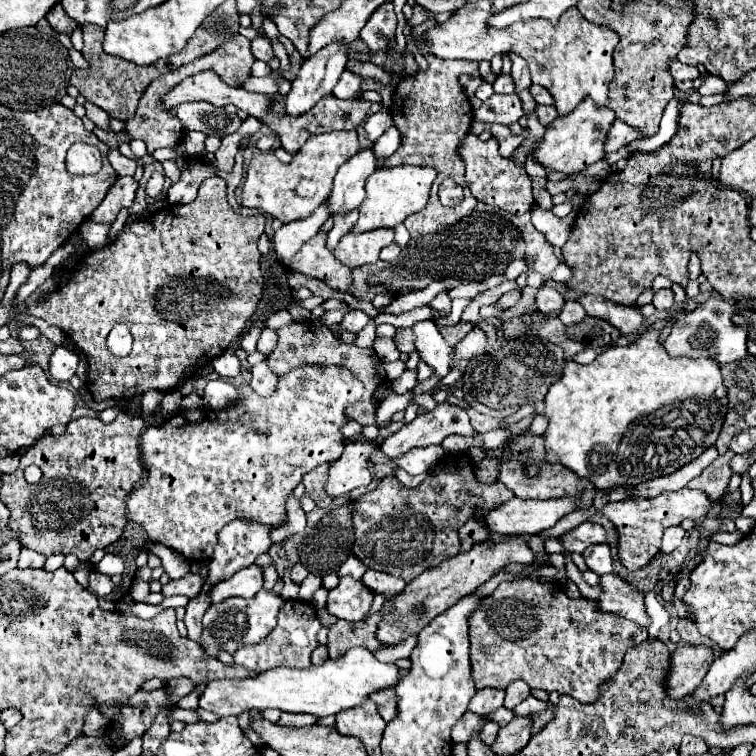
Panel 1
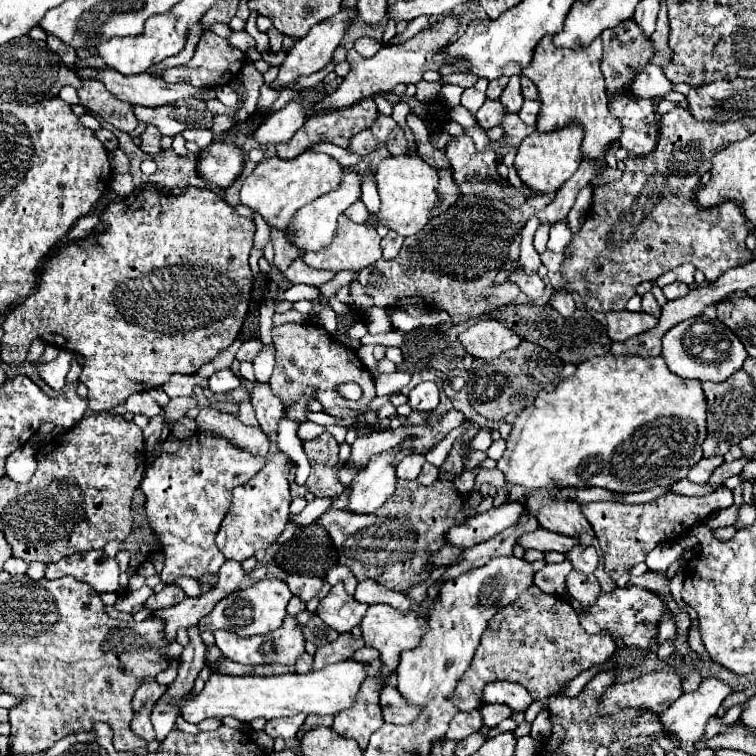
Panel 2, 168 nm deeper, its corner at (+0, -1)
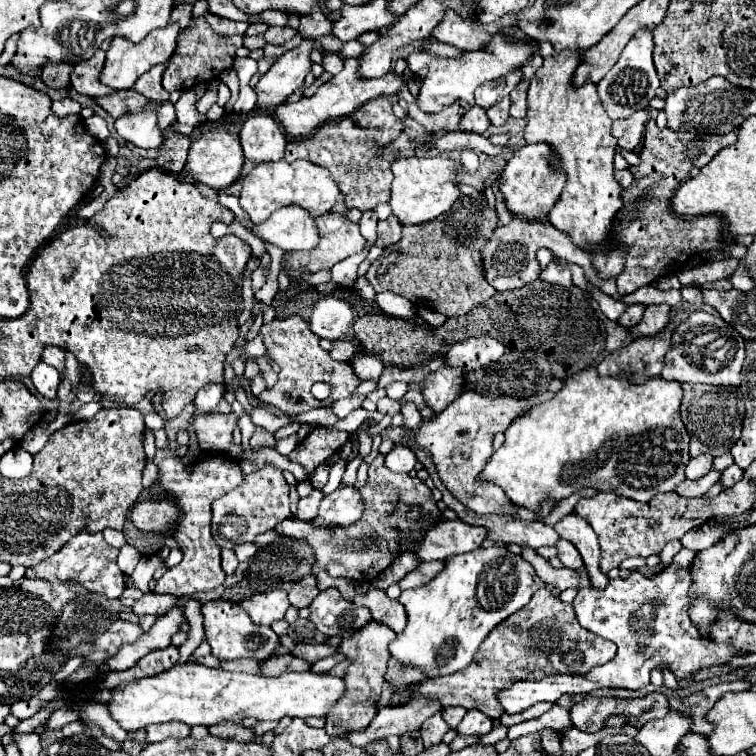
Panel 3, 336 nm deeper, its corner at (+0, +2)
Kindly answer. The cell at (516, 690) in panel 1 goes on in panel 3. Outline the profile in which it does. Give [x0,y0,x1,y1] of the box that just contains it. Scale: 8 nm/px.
[455,710,493,736]

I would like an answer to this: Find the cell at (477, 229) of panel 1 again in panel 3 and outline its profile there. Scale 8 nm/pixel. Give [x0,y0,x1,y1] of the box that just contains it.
[365,186,497,316]

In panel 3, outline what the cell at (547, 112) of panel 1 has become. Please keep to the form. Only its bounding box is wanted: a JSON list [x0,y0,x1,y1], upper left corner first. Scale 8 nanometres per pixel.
[511,80,529,118]

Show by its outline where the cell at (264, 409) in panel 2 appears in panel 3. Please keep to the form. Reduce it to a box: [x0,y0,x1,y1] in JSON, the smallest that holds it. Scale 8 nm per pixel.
[211,466,291,548]

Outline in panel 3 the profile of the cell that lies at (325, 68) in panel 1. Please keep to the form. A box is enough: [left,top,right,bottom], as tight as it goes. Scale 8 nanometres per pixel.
[239,114,287,164]

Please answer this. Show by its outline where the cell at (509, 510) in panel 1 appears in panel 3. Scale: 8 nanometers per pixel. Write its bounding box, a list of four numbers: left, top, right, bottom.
[413,520,485,562]

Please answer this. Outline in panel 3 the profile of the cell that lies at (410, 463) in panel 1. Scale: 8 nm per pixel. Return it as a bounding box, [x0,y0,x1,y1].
[385,446,417,472]

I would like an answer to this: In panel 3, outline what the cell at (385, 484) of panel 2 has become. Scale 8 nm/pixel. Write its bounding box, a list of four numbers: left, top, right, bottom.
[311,486,365,528]

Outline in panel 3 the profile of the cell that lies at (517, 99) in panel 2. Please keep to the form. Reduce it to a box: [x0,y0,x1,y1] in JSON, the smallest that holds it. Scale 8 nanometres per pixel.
[487,98,511,126]

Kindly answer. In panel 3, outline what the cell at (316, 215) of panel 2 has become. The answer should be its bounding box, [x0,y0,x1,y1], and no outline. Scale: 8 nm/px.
[251,206,319,252]

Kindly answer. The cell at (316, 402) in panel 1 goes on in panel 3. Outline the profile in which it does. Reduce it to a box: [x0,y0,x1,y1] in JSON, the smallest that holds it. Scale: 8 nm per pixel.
[155,454,243,596]

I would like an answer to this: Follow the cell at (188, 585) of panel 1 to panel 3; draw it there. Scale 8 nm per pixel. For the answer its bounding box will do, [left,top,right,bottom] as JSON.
[133,592,177,616]

